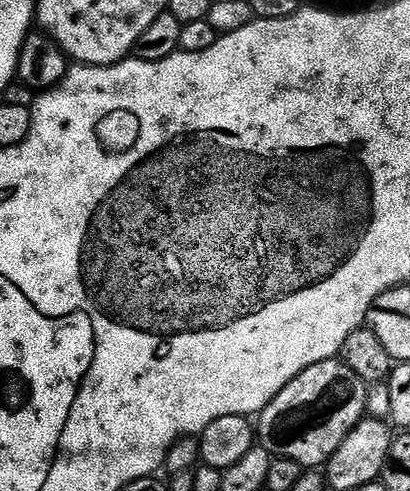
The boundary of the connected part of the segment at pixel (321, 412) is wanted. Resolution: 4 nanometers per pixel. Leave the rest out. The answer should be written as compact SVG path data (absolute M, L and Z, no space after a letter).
M332 359L330 361L322 361L313 367L309 367L305 371L301 371L301 375L293 378L284 389L272 399L267 406L263 408L263 412L257 417L257 441L271 452L272 458L284 457L285 459L293 459L293 463L303 466L304 470L315 471L320 467L326 466L327 461L337 451L337 447L341 447L341 443L349 435L349 431L353 431L353 427L357 427L360 421L364 420L367 412L367 387L368 382L360 380L357 375L353 375L353 371L349 371L347 365L342 360Z

